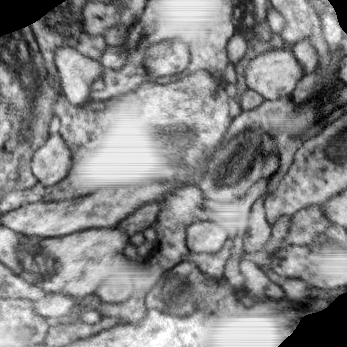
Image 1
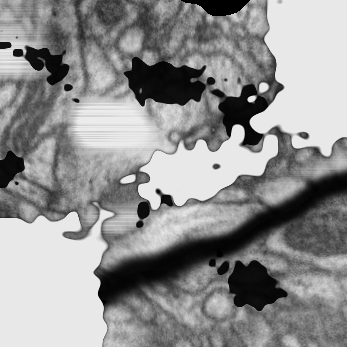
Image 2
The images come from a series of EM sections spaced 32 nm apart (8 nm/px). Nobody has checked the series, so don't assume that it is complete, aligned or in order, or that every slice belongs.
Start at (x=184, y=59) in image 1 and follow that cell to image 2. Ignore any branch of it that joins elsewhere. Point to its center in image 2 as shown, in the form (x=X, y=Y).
(x=112, y=182)

